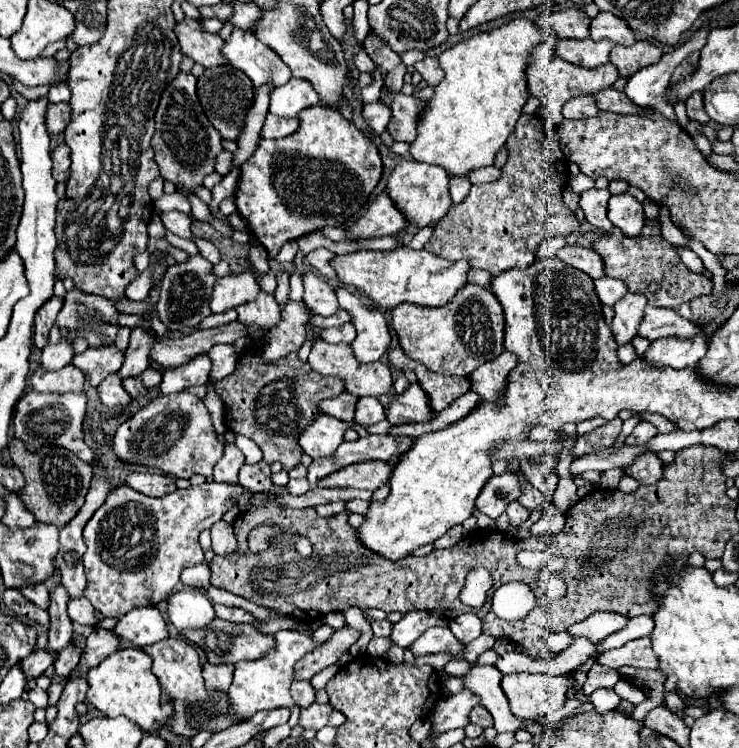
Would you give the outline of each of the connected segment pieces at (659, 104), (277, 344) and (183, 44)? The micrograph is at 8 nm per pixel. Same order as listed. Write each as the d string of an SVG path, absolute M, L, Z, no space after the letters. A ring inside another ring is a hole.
M708 28L698 30L684 46L676 48L670 54L664 54L658 64L642 68L634 76L630 76L624 86L624 94L638 106L660 108L660 112L664 112L664 116L668 116L668 120L672 120L676 124L674 108L668 104L668 100L664 100L664 92L670 86L670 76L672 76L674 68L690 52L696 52L698 48L702 48L706 42L706 36L708 36Z
M286 302L280 306L280 322L264 336L264 360L278 360L292 350L300 350L306 332L304 326L310 322L310 314L302 302Z
M184 18L174 26L174 32L182 54L192 58L196 64L202 64L204 68L226 64L224 56L220 56L220 44L224 44L224 40L218 34L204 32L200 28L200 20Z

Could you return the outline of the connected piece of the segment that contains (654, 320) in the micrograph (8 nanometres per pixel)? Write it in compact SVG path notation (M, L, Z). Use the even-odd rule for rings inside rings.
M646 306L642 324L638 328L638 336L648 338L650 342L664 336L694 336L696 332L700 332L700 328L696 328L690 320L678 316L674 310L654 306Z

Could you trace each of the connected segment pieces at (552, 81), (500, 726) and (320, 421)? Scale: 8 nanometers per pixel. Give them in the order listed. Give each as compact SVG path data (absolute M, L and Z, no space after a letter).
M546 42L538 44L534 50L532 50L532 62L526 66L526 82L528 82L528 92L532 96L536 96L540 100L540 110L538 114L558 126L564 118L562 118L562 112L560 108L572 98L572 96L580 96L580 94L592 94L592 92L598 92L600 88L608 88L614 84L614 80L618 78L618 72L616 68L608 62L608 64L602 64L598 68L580 68L580 66L572 66L568 62L564 62L562 58L554 56L550 60L550 48Z
M472 664L470 670L462 676L462 680L464 688L478 696L480 706L484 706L492 714L494 728L498 732L516 732L522 724L528 724L528 720L516 720L516 716L512 716L508 708L508 698L500 688L502 674L496 666Z
M320 414L308 428L302 430L298 438L300 448L314 460L324 458L344 442L344 432L348 428L350 428L348 422L336 420L328 414Z

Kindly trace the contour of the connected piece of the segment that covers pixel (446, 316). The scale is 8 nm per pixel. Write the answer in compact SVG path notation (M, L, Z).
M474 284L462 288L456 294L456 300L444 308L398 304L392 314L392 328L398 334L404 354L442 376L468 376L480 364L494 360L504 350L502 306L492 292L476 288Z

